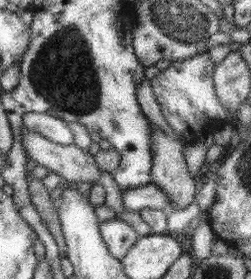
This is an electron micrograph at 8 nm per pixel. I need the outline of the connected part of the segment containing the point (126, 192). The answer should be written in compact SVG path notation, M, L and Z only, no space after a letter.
M152 183L123 189L121 198L124 208L129 211L143 210L143 208L171 210L167 194Z

